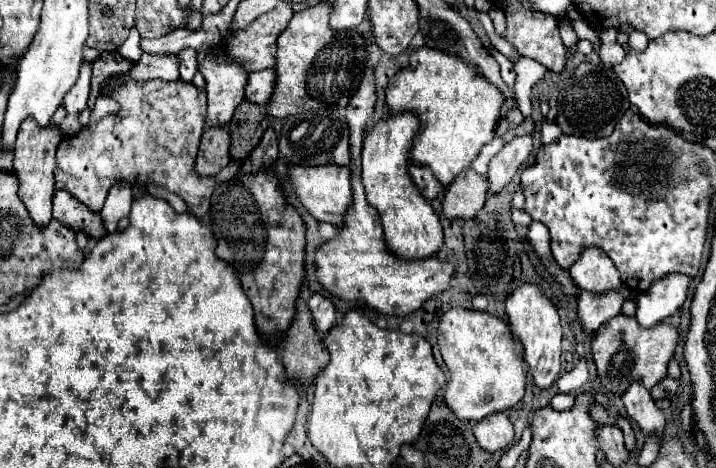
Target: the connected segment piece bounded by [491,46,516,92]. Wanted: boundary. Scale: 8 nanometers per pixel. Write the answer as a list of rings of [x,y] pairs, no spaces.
[[[492,46],[491,54],[500,65],[500,73],[503,81],[507,84],[507,86],[510,89],[512,89],[511,91],[514,92],[516,74],[514,72],[512,62],[508,60],[508,58],[506,58],[498,50],[496,50],[493,46]]]

